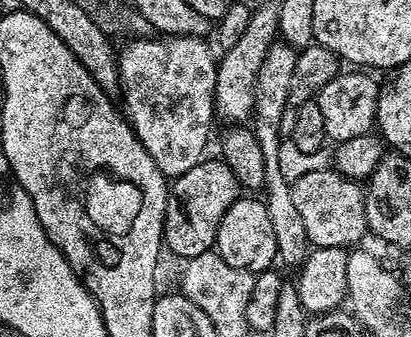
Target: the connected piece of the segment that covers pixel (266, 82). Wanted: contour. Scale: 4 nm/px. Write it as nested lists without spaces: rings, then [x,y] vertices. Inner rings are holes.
[[[275,41],[265,53],[261,61],[260,71],[256,77],[255,110],[253,112],[253,130],[257,137],[257,145],[261,145],[261,157],[265,161],[265,202],[269,221],[273,221],[273,237],[277,241],[277,255],[289,266],[299,269],[307,259],[309,242],[301,214],[293,206],[291,183],[282,175],[278,164],[278,149],[281,142],[279,118],[285,111],[286,98],[289,94],[289,81],[292,80],[296,48],[282,41]]]

